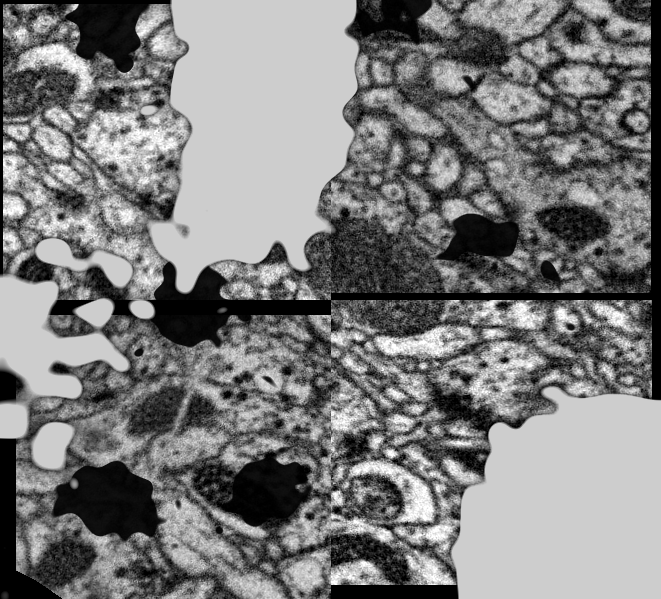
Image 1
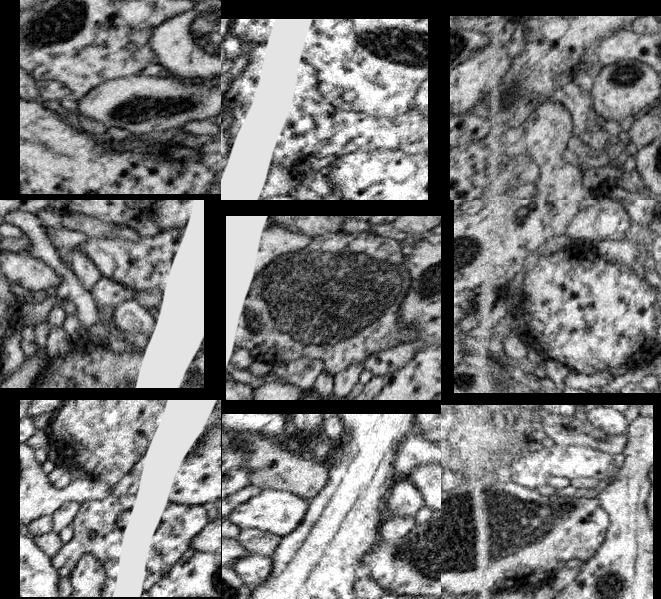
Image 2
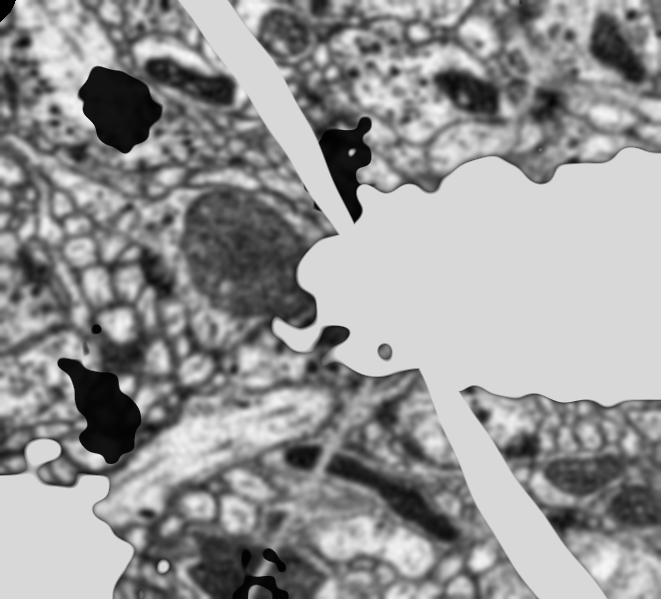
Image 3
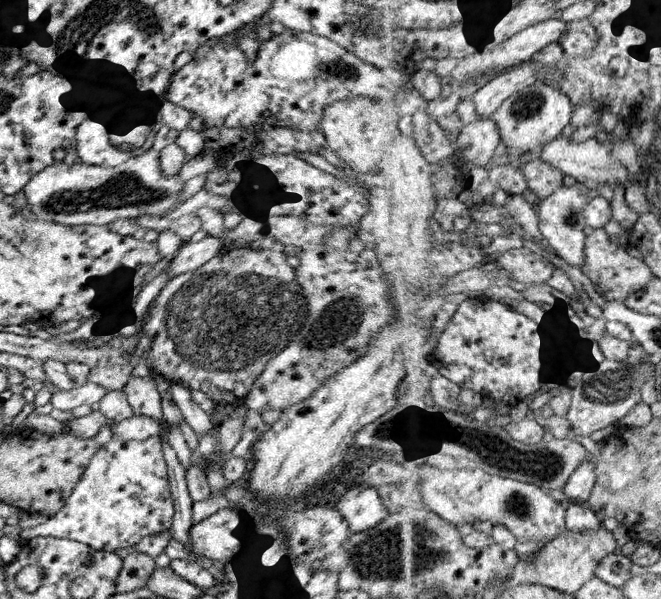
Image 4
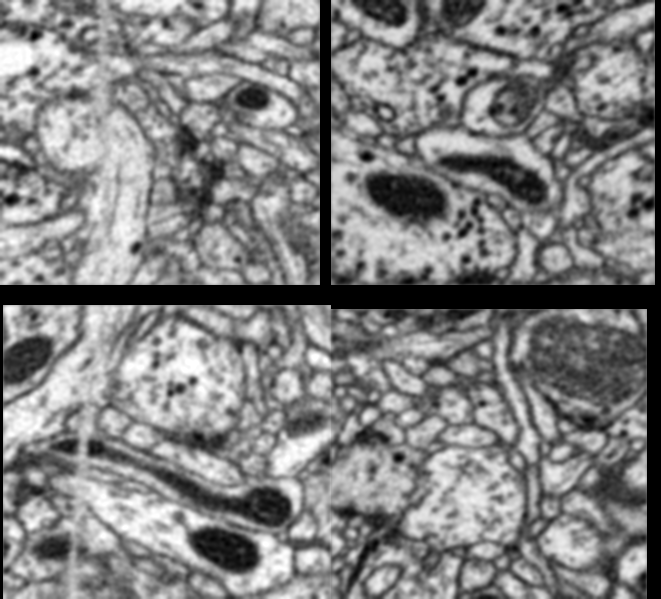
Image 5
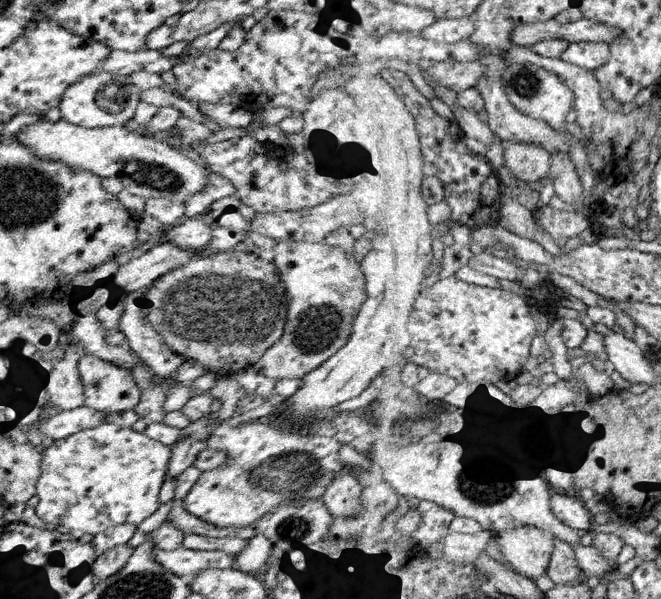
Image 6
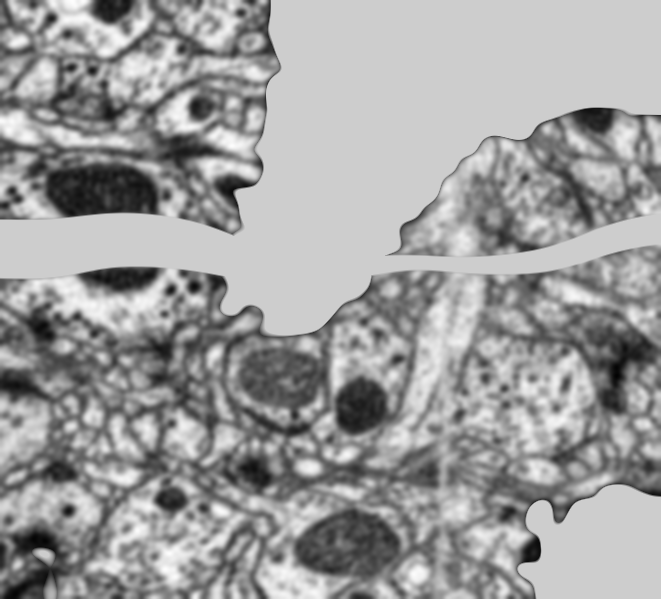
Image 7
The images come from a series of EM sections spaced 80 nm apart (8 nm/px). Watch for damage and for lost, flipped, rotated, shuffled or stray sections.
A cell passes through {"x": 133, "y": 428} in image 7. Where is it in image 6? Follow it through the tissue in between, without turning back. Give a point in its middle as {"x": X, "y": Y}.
{"x": 63, "y": 389}

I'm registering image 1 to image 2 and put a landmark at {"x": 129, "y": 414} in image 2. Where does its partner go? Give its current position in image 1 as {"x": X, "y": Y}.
{"x": 612, "y": 220}

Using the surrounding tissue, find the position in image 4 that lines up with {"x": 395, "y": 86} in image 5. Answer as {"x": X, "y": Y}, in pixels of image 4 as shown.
{"x": 11, "y": 129}

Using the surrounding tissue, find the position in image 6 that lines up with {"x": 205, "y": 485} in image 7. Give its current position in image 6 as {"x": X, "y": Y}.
{"x": 133, "y": 427}

